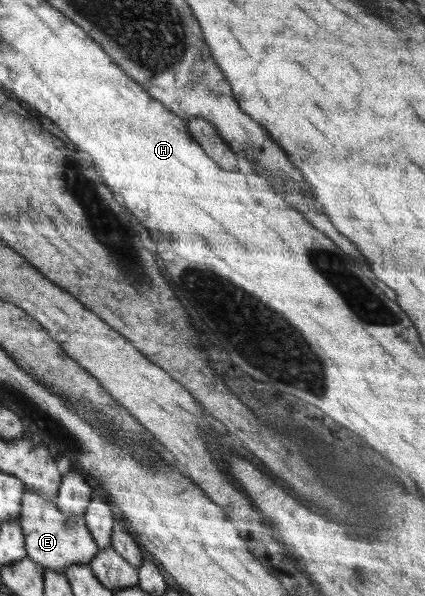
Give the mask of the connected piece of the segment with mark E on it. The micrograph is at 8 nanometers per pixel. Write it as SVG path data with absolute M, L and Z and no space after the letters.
M25 492L18 521L21 524L27 556L45 569L63 572L73 564L89 565L100 550L84 517L66 516L55 501L40 498L32 492Z

